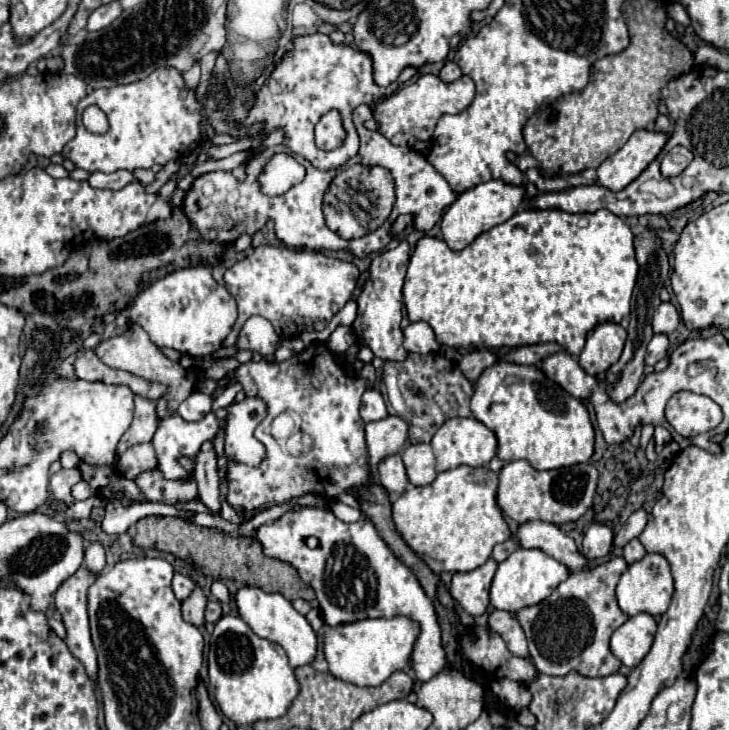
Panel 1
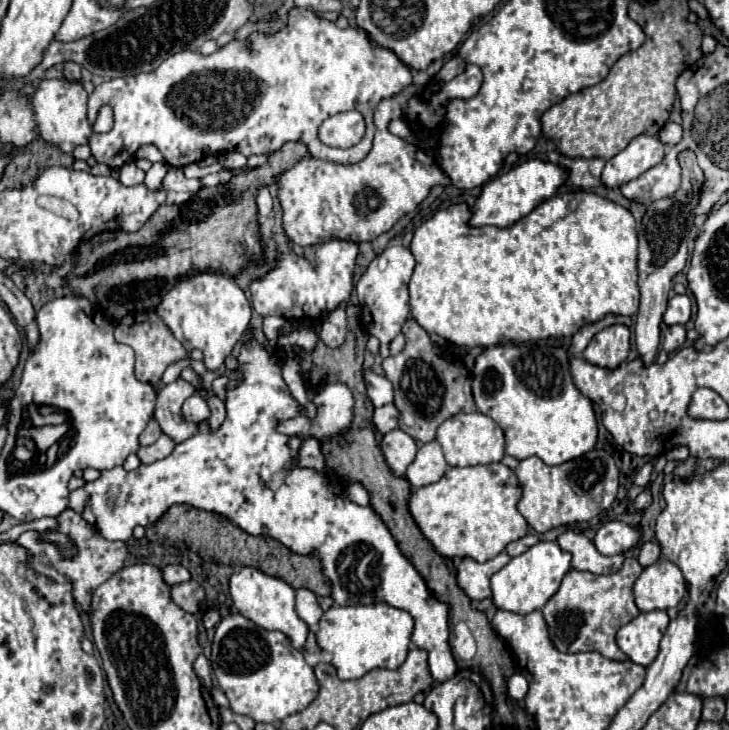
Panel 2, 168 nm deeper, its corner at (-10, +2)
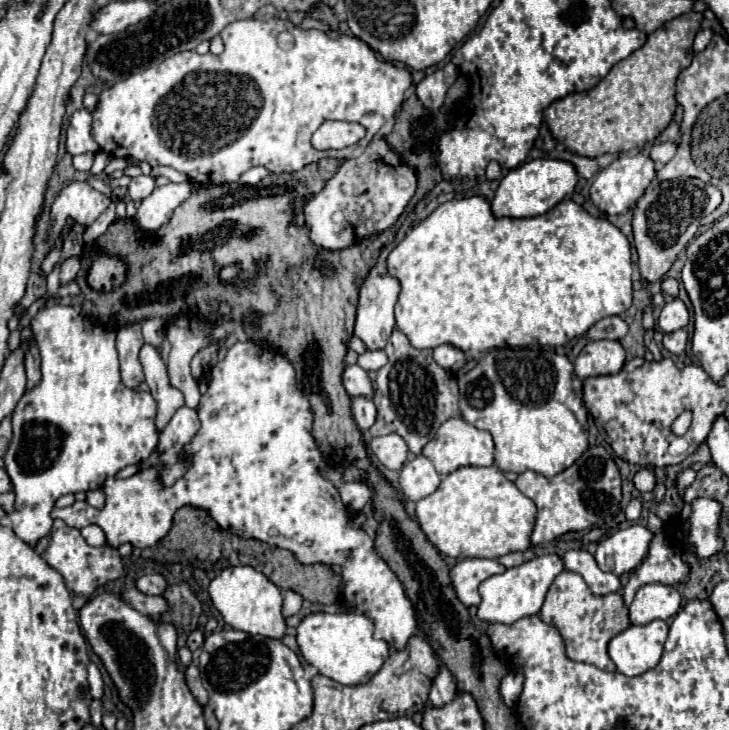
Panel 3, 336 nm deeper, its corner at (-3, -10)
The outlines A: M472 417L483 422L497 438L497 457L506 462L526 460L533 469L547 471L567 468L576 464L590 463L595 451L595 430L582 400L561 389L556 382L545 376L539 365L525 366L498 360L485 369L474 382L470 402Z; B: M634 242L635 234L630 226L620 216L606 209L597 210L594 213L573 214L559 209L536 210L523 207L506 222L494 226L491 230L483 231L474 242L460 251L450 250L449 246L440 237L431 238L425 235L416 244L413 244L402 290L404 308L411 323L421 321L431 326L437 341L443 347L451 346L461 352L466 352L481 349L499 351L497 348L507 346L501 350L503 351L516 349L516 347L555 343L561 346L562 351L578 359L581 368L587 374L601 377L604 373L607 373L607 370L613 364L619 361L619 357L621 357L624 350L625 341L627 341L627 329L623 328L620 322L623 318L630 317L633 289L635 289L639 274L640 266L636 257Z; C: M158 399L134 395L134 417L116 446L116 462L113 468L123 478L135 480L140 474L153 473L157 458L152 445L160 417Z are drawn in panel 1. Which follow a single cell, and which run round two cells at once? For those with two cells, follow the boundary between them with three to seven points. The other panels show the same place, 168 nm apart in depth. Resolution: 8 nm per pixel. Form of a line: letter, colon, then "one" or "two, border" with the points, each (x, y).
A: one
B: two, border (619, 323), (615, 321), (600, 323), (587, 336), (578, 358)
C: two, border (151, 443), (149, 441), (136, 443), (116, 455)

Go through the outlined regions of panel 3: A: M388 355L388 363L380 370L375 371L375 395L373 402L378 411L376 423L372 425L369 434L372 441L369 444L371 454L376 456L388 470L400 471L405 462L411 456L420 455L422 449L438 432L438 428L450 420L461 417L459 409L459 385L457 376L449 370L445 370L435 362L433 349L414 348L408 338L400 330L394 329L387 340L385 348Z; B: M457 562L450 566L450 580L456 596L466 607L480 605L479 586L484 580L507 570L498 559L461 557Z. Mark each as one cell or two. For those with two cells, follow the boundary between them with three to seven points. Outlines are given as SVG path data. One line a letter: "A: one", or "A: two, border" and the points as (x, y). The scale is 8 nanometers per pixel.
A: two, border (372, 437), (397, 433), (405, 442), (410, 456)
B: one

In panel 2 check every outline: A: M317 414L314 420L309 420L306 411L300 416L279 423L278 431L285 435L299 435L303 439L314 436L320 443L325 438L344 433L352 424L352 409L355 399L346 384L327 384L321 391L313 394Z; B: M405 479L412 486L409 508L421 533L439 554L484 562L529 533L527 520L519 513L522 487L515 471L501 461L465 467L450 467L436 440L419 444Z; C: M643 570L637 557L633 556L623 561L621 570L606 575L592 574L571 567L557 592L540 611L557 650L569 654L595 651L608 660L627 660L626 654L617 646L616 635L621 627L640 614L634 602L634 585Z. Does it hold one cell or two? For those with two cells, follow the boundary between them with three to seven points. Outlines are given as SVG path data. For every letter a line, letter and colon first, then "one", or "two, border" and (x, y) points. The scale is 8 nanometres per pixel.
A: one
B: two, border (450, 467), (436, 481), (416, 487), (413, 490)
C: one

